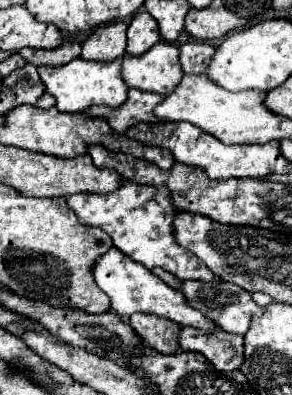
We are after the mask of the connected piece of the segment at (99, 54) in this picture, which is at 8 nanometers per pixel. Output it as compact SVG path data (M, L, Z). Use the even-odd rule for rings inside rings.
M108 24L98 26L92 36L82 44L84 60L112 62L118 56L124 56L126 50L126 24Z

